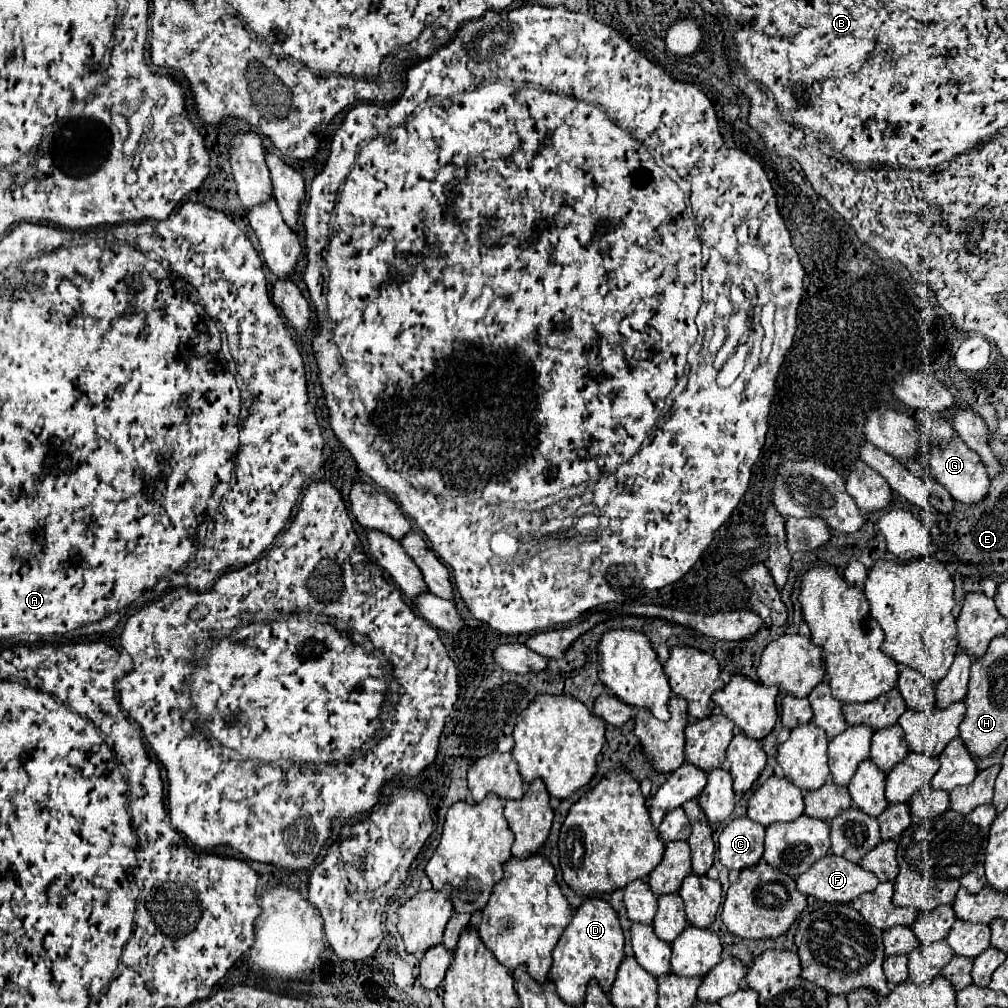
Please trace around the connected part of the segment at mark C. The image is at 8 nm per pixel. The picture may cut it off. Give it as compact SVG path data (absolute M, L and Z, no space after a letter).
M738 817L734 821L730 821L720 837L718 837L718 859L726 869L746 869L756 865L762 859L762 851L764 851L764 827L756 825L750 817Z

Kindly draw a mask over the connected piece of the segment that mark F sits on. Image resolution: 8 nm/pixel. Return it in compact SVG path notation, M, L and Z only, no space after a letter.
M830 855L822 857L796 879L798 891L806 895L814 895L820 901L828 903L850 903L864 891L874 891L878 881L874 873L860 869L858 863L852 863L844 857Z

